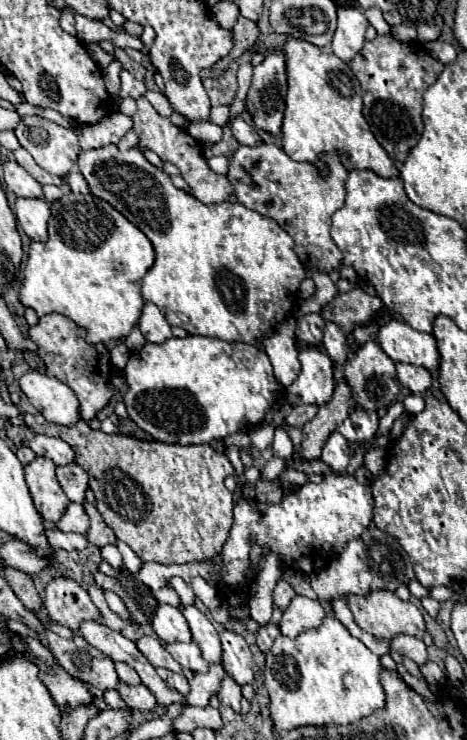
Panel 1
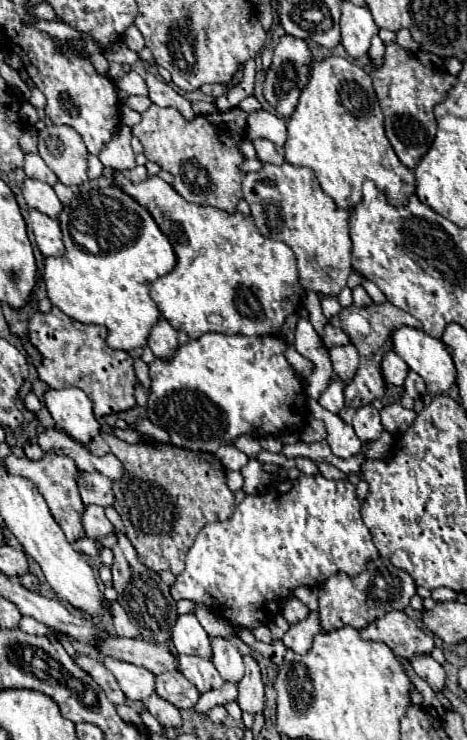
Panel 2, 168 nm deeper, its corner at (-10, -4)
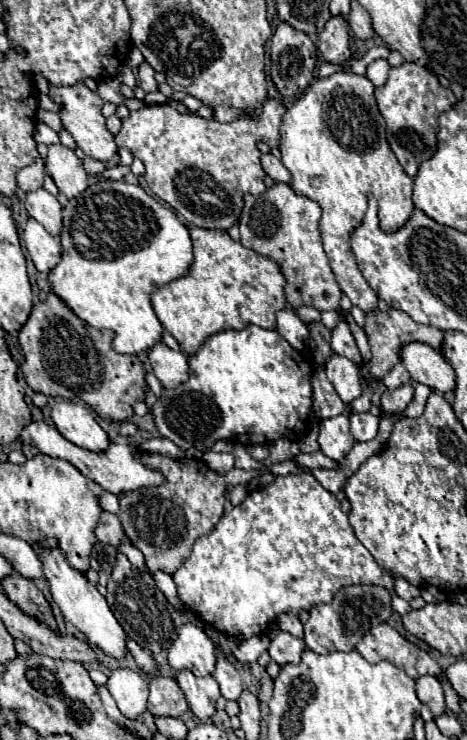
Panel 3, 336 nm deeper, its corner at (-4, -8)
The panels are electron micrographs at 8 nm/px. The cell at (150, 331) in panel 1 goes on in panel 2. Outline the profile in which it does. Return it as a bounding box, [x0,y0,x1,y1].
[148,317,178,359]

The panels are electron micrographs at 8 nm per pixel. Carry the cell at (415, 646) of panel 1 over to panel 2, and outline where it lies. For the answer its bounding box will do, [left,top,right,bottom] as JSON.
[410,653,446,691]

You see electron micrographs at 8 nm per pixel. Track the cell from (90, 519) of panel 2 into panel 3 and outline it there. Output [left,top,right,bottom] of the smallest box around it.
[96,511,124,547]

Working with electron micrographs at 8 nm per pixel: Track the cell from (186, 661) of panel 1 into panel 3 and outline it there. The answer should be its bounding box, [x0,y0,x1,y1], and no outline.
[176,671,220,721]

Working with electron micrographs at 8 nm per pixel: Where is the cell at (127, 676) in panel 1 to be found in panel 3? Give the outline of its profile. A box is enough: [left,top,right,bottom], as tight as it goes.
[108,669,148,719]

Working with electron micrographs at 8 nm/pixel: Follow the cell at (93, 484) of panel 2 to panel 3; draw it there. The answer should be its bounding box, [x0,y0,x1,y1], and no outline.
[100,493,120,513]

